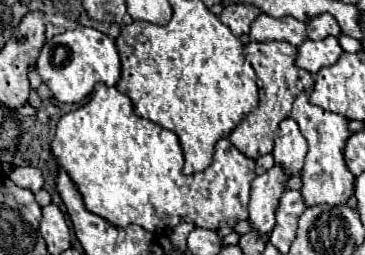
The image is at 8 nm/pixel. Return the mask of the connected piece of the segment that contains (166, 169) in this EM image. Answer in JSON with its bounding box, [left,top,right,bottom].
[50,83,256,233]

